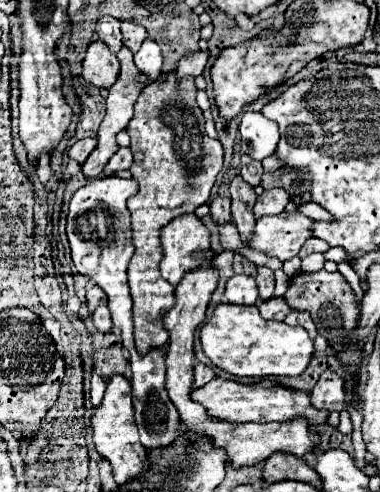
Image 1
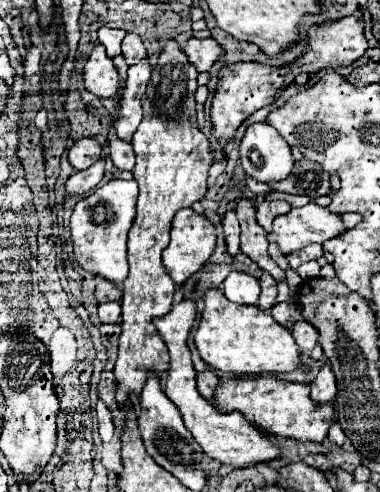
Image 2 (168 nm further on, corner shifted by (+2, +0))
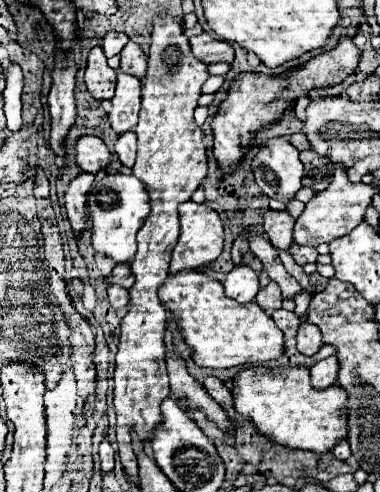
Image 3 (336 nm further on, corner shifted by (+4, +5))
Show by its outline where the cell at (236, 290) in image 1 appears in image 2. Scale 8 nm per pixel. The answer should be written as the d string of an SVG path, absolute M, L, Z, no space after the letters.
M231 271L227 279L223 281L223 293L229 301L241 303L241 305L255 305L261 293L259 281L249 273Z

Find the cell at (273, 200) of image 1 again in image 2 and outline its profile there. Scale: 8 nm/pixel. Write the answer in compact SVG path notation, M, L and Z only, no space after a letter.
M265 199L259 207L257 207L257 223L263 225L263 229L267 231L267 227L271 227L271 219L275 219L275 215L283 215L291 209L289 203L285 201L269 201Z

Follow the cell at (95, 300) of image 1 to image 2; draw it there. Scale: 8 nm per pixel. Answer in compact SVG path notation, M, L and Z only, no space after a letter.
M99 281L95 287L95 299L97 303L105 303L105 301L119 301L121 299L121 291L109 283L109 281Z

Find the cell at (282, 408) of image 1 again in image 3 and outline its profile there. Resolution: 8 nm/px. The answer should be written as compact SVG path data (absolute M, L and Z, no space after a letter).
M309 366L247 368L237 374L233 384L237 414L251 420L273 442L323 454L347 438L347 392L339 384L325 390L313 388L309 382Z

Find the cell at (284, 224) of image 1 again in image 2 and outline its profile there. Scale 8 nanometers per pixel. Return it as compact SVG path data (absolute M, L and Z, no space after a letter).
M309 201L303 207L295 207L285 215L273 219L273 227L267 233L269 243L275 243L283 255L289 255L309 243L325 243L343 233L341 217Z

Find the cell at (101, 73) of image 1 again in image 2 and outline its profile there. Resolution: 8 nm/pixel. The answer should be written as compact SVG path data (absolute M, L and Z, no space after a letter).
M95 45L93 53L89 55L83 71L85 87L97 97L113 97L119 85L119 73L113 65L113 59L107 57L103 45Z

